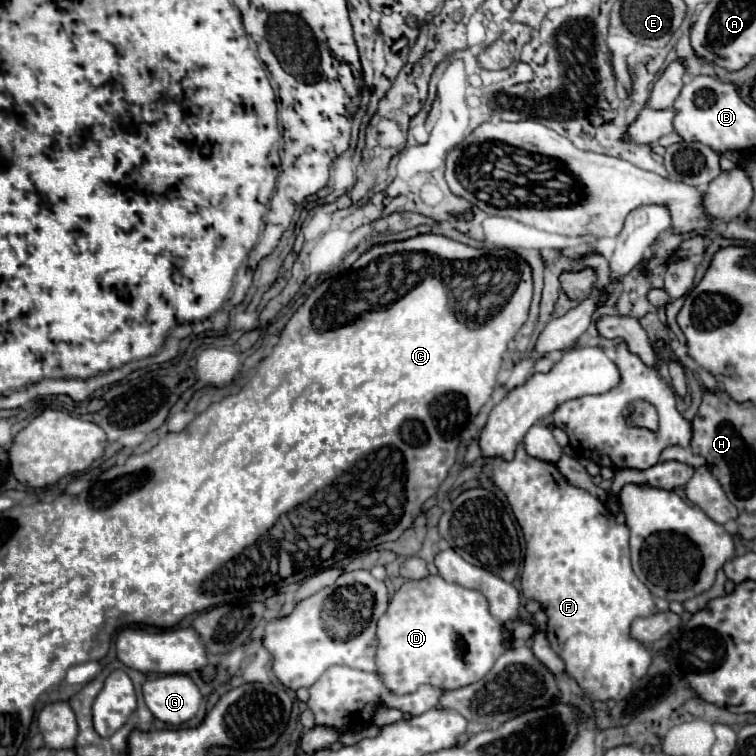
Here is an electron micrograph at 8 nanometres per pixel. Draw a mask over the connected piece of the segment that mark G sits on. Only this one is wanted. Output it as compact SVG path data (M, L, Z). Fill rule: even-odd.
M188 675L152 677L144 683L146 705L152 715L168 725L182 725L190 721L200 707L202 695Z

